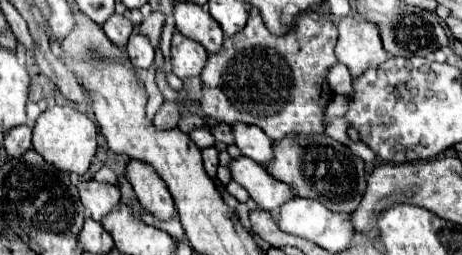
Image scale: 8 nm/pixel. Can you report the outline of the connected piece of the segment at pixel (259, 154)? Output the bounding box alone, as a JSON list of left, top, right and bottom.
[233,123,273,165]

